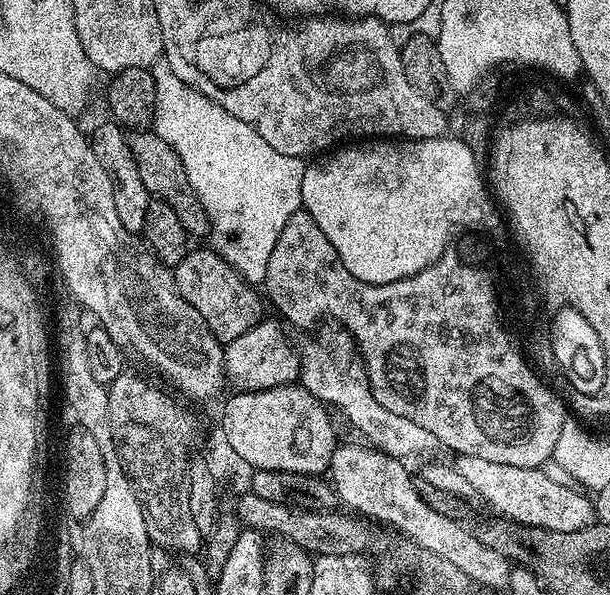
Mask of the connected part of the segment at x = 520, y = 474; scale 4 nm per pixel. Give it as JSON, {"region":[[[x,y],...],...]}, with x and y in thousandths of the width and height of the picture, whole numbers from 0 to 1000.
{"region":[[[764,763],[748,771],[746,785],[772,813],[782,837],[789,835],[811,862],[821,864],[815,867],[851,886],[949,894],[949,887],[974,882],[974,839],[938,815],[918,817],[892,788],[844,787],[838,780],[811,780],[805,773],[785,773],[785,766]]]}

